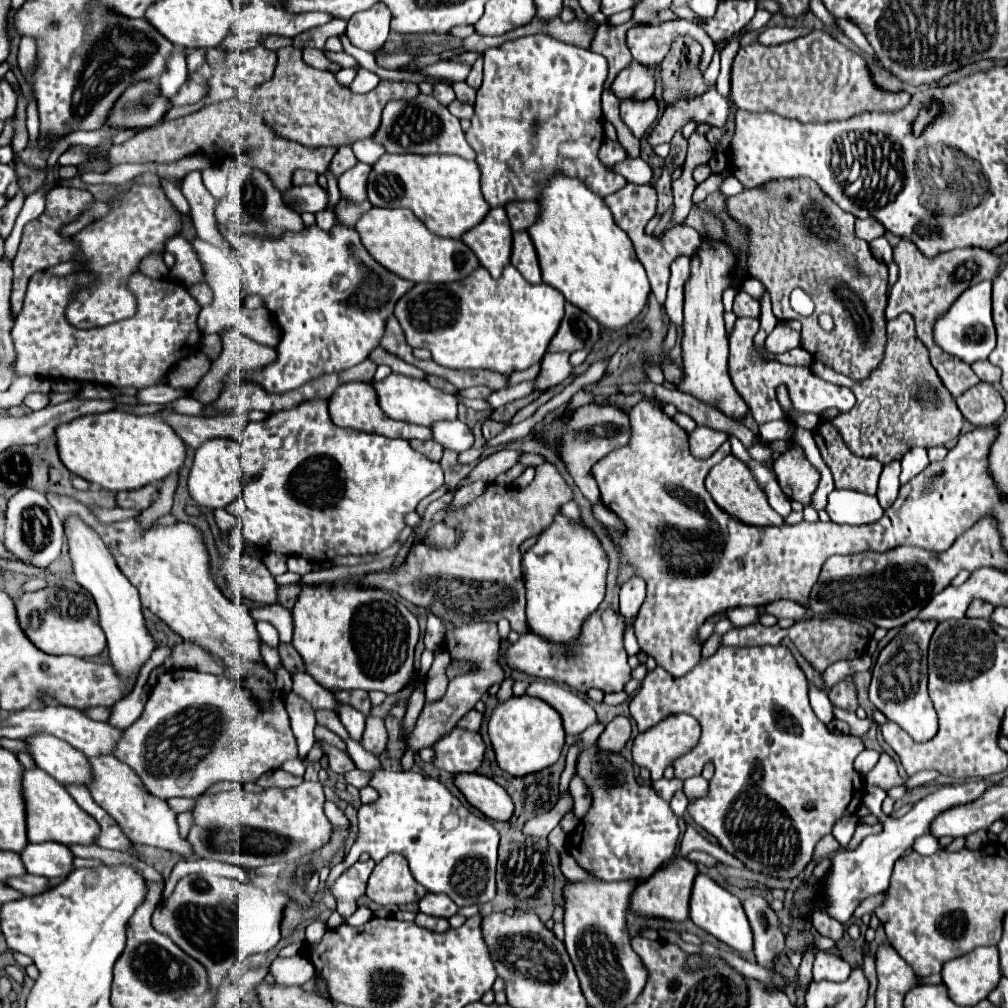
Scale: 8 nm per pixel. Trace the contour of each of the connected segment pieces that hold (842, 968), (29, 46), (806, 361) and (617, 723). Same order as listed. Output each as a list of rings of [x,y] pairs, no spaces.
[[[817,952],[815,962],[813,962],[813,980],[833,980],[833,982],[843,982],[847,980],[851,972],[851,966],[837,956],[835,952]]]
[[[21,38],[17,64],[19,64],[23,78],[25,78],[25,72],[29,70],[29,62],[35,62],[35,42],[31,42],[31,38]]]
[[[795,348],[795,350],[791,350],[783,356],[777,356],[773,360],[779,360],[783,364],[793,364],[793,366],[807,366],[807,368],[813,364],[813,358],[803,348]]]
[[[615,716],[597,740],[597,748],[603,752],[621,752],[631,736],[631,722],[625,716]]]

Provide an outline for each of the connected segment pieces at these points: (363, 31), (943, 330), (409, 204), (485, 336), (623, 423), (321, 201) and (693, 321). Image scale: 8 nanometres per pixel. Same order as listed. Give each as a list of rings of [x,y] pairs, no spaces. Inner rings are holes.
[[[377,2],[367,12],[355,14],[347,22],[345,34],[353,46],[375,54],[381,50],[381,46],[389,36],[389,20],[391,20],[391,12],[387,12],[387,8],[383,8],[383,4]]]
[[[989,280],[967,288],[967,292],[959,296],[959,300],[949,308],[949,312],[937,320],[935,340],[945,352],[965,360],[967,364],[973,364],[977,360],[987,360],[987,356],[995,348],[995,326],[991,318],[991,282]]]
[[[383,154],[375,164],[373,172],[367,180],[367,192],[369,192],[369,202],[379,208],[409,208],[415,216],[419,216],[425,226],[445,238],[461,238],[467,230],[475,228],[491,206],[485,202],[481,194],[481,170],[475,160],[465,160],[461,156],[453,154]]]
[[[509,264],[499,280],[493,280],[485,268],[477,268],[471,276],[459,282],[415,284],[415,288],[399,300],[399,306],[395,306],[395,316],[407,336],[407,342],[413,348],[429,348],[437,364],[457,370],[487,368],[509,376],[513,370],[527,370],[529,366],[541,362],[551,338],[559,330],[563,308],[565,298],[559,290],[549,284],[529,284],[517,268]]]
[[[585,404],[585,406],[575,410],[575,414],[573,414],[573,418],[567,426],[561,426],[561,422],[555,422],[549,428],[543,430],[543,436],[547,438],[547,442],[553,448],[557,444],[559,436],[561,436],[563,446],[559,448],[559,454],[561,454],[563,462],[567,464],[569,474],[573,476],[573,480],[579,486],[579,490],[583,492],[583,496],[589,498],[593,504],[599,504],[601,502],[599,488],[597,488],[597,484],[593,484],[593,480],[587,480],[587,472],[591,470],[591,466],[595,462],[605,458],[609,452],[619,450],[619,448],[629,444],[629,440],[631,440],[631,422],[629,422],[629,414],[623,408]]]
[[[307,184],[307,186],[293,186],[291,190],[285,192],[287,200],[297,200],[299,202],[299,212],[319,212],[325,210],[329,204],[329,192],[321,188],[319,184]]]
[[[703,238],[697,252],[691,256],[691,274],[685,282],[685,334],[683,334],[683,364],[685,380],[679,384],[681,392],[689,392],[701,402],[713,404],[725,416],[739,420],[747,412],[747,404],[737,394],[727,372],[727,334],[723,322],[723,292],[733,288],[733,274],[737,270],[735,252],[723,242]]]

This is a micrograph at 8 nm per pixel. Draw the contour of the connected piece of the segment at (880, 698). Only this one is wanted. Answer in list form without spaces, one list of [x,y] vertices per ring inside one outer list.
[[[911,620],[879,654],[869,686],[869,700],[887,720],[899,724],[913,740],[927,742],[937,732],[937,712],[927,690],[927,646],[935,630],[935,622]]]

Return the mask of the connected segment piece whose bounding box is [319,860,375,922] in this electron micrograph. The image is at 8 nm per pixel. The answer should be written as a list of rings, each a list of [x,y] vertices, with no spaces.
[[[357,860],[351,868],[347,868],[333,884],[321,882],[319,890],[321,892],[331,892],[336,900],[336,909],[344,919],[344,922],[357,909],[357,900],[365,896],[365,888],[369,882],[369,876],[375,868],[375,860]]]

